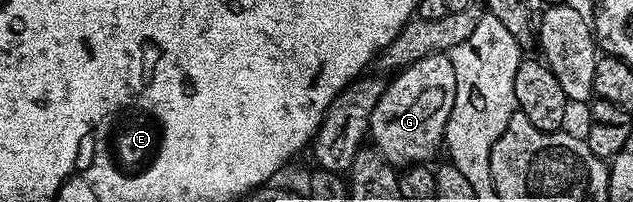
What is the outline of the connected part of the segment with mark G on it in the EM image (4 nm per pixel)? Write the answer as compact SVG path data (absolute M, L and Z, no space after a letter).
M433 53L398 70L384 88L369 122L369 137L379 154L396 167L430 162L447 136L449 115L457 95L457 75L446 53Z

